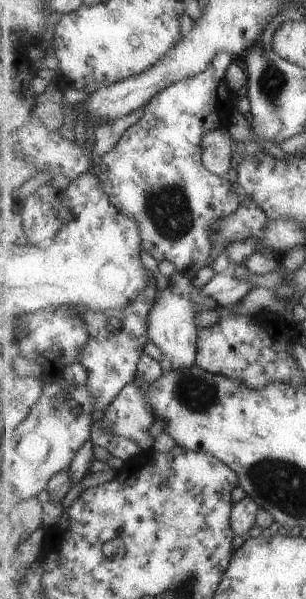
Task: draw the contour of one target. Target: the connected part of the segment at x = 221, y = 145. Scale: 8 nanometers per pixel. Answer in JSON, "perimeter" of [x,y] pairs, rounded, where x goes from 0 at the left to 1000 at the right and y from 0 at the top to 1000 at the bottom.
{"perimeter":[[[703,215],[663,229],[663,267],[676,284],[725,295],[758,280],[761,232],[735,215]]]}

